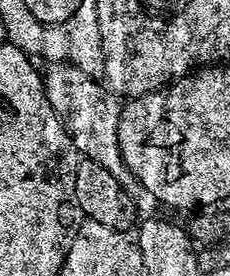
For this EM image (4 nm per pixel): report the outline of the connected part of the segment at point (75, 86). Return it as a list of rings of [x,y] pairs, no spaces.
[[[53,61],[46,67],[49,68],[44,68],[43,78],[47,101],[51,101],[51,109],[55,109],[59,121],[67,129],[78,156],[103,165],[103,169],[107,169],[115,177],[115,181],[123,185],[138,214],[145,217],[156,214],[156,209],[160,206],[158,198],[139,181],[139,177],[135,177],[135,173],[131,173],[131,169],[127,169],[127,161],[123,161],[123,153],[119,149],[119,117],[122,104],[118,96],[104,82],[83,73],[83,69],[79,69],[74,63]]]

